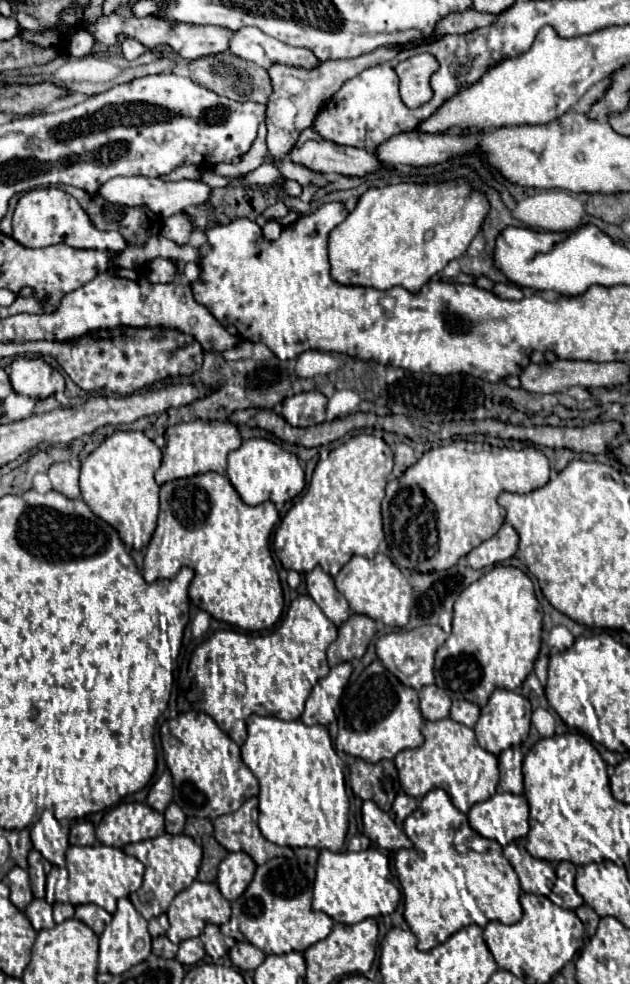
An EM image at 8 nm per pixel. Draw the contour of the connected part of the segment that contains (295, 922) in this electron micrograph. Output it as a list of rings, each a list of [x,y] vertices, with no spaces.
[[[272,858],[256,868],[254,880],[246,892],[232,902],[232,917],[220,926],[221,932],[237,942],[250,942],[264,954],[304,952],[308,946],[324,940],[334,922],[324,912],[312,912],[312,886],[298,860]]]

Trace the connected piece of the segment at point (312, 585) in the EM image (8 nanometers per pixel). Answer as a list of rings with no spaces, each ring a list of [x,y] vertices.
[[[314,568],[312,572],[306,574],[306,588],[308,588],[310,598],[320,606],[320,610],[326,614],[326,618],[332,624],[342,626],[348,620],[350,616],[348,602],[336,590],[330,574],[326,574],[322,568]]]

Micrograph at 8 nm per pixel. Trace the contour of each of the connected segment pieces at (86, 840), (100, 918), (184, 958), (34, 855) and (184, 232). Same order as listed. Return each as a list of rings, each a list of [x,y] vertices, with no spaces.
[[[89,821],[76,822],[69,834],[70,845],[91,846],[96,843],[95,826]]]
[[[82,904],[82,906],[76,906],[74,918],[78,918],[80,922],[84,922],[86,926],[90,926],[96,936],[100,936],[100,934],[104,932],[106,924],[112,920],[112,916],[110,916],[104,908],[100,908],[100,906],[96,906],[96,904]]]
[[[190,938],[190,940],[184,940],[180,944],[180,950],[176,954],[176,960],[180,964],[196,964],[204,958],[204,946],[202,946],[202,940],[200,938]]]
[[[30,850],[28,854],[28,873],[34,898],[45,897],[46,873],[44,871],[44,858],[40,852]]]
[[[184,212],[166,218],[164,226],[162,226],[162,236],[176,242],[178,246],[188,244],[188,238],[192,232],[194,232],[194,226],[192,226],[188,214],[184,214]]]

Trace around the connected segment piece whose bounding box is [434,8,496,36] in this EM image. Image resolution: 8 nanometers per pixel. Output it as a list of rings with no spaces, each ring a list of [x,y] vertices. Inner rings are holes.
[[[466,10],[466,12],[458,12],[458,14],[448,14],[438,28],[434,30],[436,36],[444,36],[444,34],[466,34],[472,32],[474,28],[480,26],[488,26],[496,20],[494,14],[480,14],[476,10]]]

